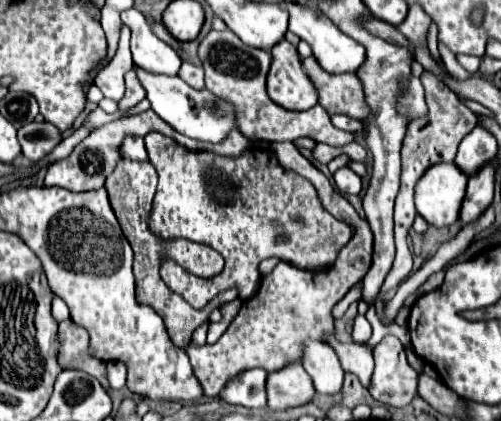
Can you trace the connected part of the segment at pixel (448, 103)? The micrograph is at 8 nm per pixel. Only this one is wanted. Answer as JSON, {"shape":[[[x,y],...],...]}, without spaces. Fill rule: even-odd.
{"shape":[[[423,73],[421,77],[421,83],[425,87],[425,99],[427,99],[427,115],[411,121],[407,125],[407,133],[405,133],[405,139],[403,139],[403,147],[401,147],[401,165],[403,165],[403,171],[401,171],[401,189],[399,189],[399,195],[397,195],[397,201],[395,201],[395,243],[397,243],[397,257],[395,257],[395,263],[393,263],[393,269],[389,271],[381,291],[389,291],[389,289],[395,289],[403,279],[409,277],[411,273],[411,267],[413,267],[413,255],[407,247],[407,231],[409,227],[413,225],[413,219],[417,215],[415,211],[415,203],[413,203],[413,195],[415,195],[415,185],[417,181],[425,175],[425,171],[437,163],[451,163],[455,161],[455,155],[457,155],[457,147],[461,143],[461,139],[477,125],[477,115],[467,107],[463,105],[457,95],[447,87],[443,85],[433,73]]]}

